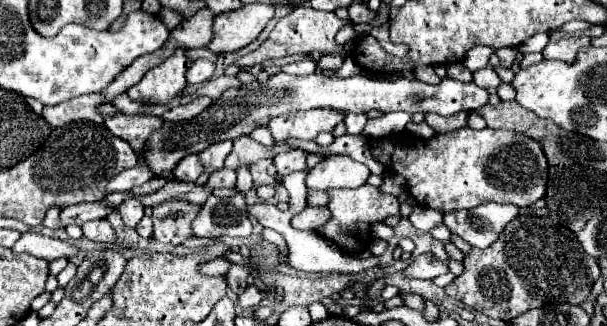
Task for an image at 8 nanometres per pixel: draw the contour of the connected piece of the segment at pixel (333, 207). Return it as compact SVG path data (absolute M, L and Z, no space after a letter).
M364 184L356 190L328 190L326 194L330 198L326 208L330 210L332 218L324 226L318 226L316 234L320 234L350 256L360 254L368 248L368 230L372 228L372 224L382 222L386 216L400 214L398 198L392 194L384 194L380 188L374 188L370 184Z

